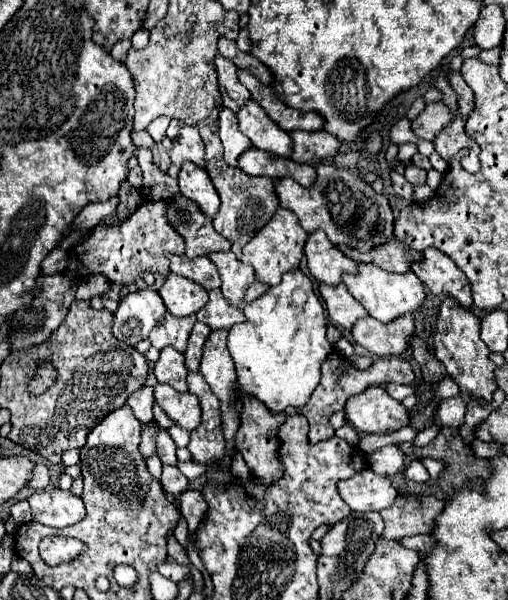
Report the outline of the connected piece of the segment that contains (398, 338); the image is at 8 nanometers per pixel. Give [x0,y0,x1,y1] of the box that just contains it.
[351,314,415,358]

